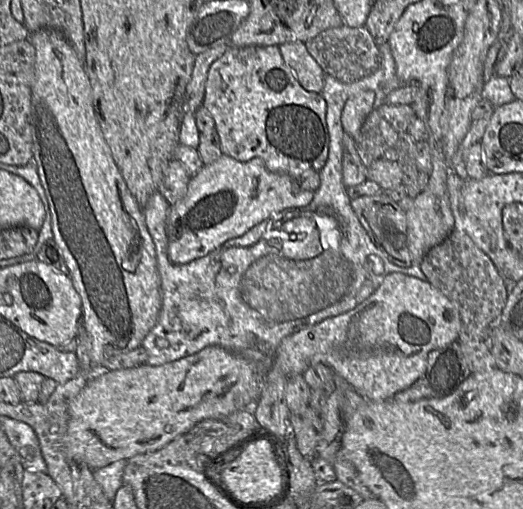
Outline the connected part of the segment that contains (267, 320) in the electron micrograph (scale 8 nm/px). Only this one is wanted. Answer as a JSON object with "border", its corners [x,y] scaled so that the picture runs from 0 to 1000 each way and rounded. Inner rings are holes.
{"border":[[[744,84],[723,90],[727,132],[709,147],[681,161],[660,165],[633,149],[621,149],[614,187],[623,198],[623,246],[629,261],[627,310],[608,338],[610,369],[591,403],[549,411],[486,444],[459,466],[432,473],[398,501],[358,519],[333,519],[321,505],[321,422],[325,401],[304,375],[287,383],[273,417],[281,450],[298,493],[300,530],[306,546],[310,599],[302,631],[273,666],[270,682],[279,690],[277,715],[306,719],[361,697],[398,680],[421,680],[467,701],[484,703],[514,727],[520,692],[541,664],[614,631],[665,613],[700,589],[748,536],[769,536],[815,550],[801,521],[763,525],[746,515],[702,462],[671,407],[671,391],[654,356],[654,306],[658,255],[652,224],[660,202],[675,189],[704,177],[719,185],[715,216],[736,202],[740,187],[772,167],[757,145],[757,128]],[[648,436],[662,438],[654,460]]]}

